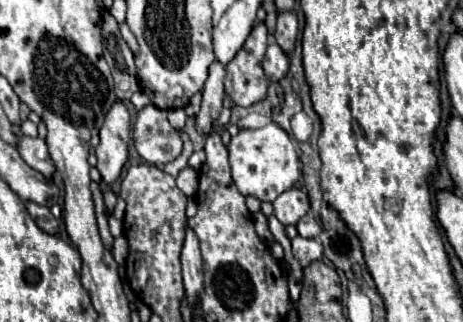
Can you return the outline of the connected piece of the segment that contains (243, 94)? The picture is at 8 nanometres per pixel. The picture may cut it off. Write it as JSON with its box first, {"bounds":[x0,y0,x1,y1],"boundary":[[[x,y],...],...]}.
{"bounds":[226,23,268,107],"boundary":[[[258,23],[236,57],[226,65],[226,93],[240,107],[250,107],[266,97],[268,79],[262,69],[262,59],[268,47],[266,25]]]}

